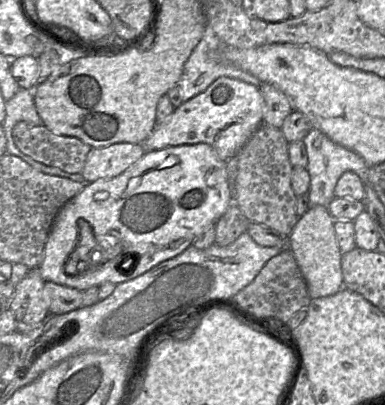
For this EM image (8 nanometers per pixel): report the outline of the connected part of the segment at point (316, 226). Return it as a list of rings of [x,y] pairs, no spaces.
[[[313,206],[299,218],[288,237],[288,248],[294,254],[311,299],[331,296],[343,288],[342,253],[336,238],[334,221],[327,207]]]

